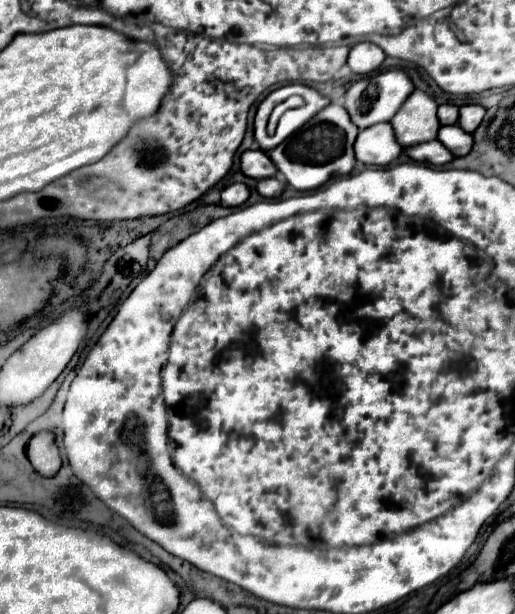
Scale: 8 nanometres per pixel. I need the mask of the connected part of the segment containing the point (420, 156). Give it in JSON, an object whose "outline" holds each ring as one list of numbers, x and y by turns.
{"outline":[[434,140,432,144,420,144,420,148,408,148,408,156,418,162,430,162,436,166,448,164,454,158,452,152,444,148,444,144,440,144,438,140]]}

